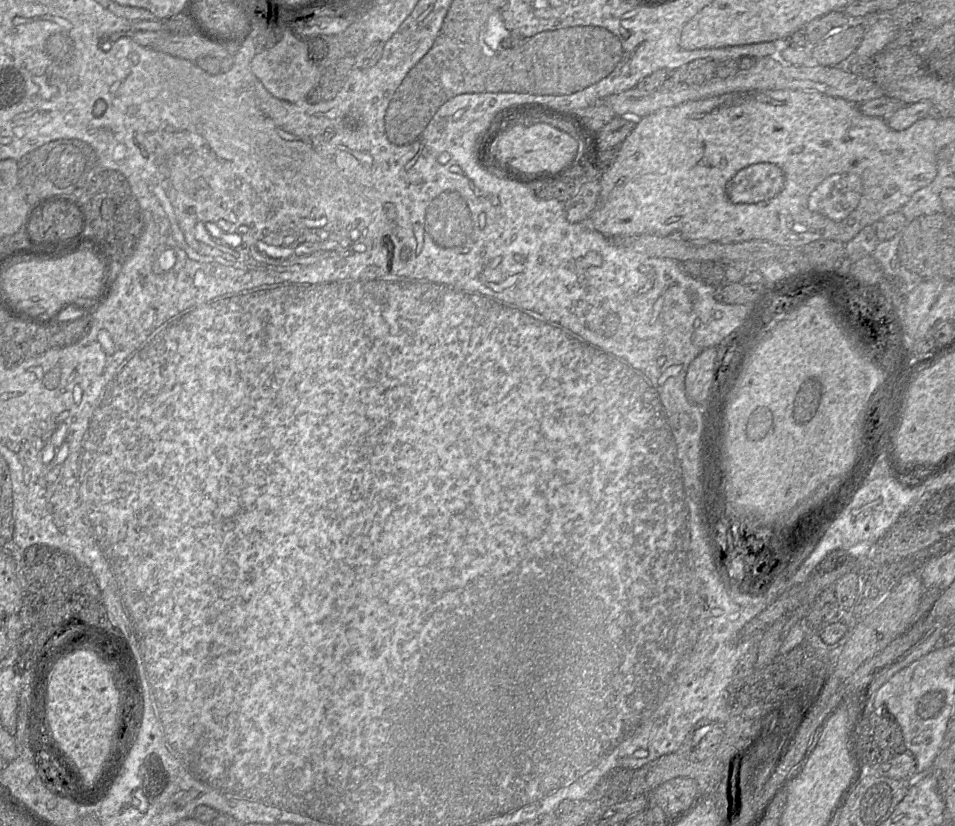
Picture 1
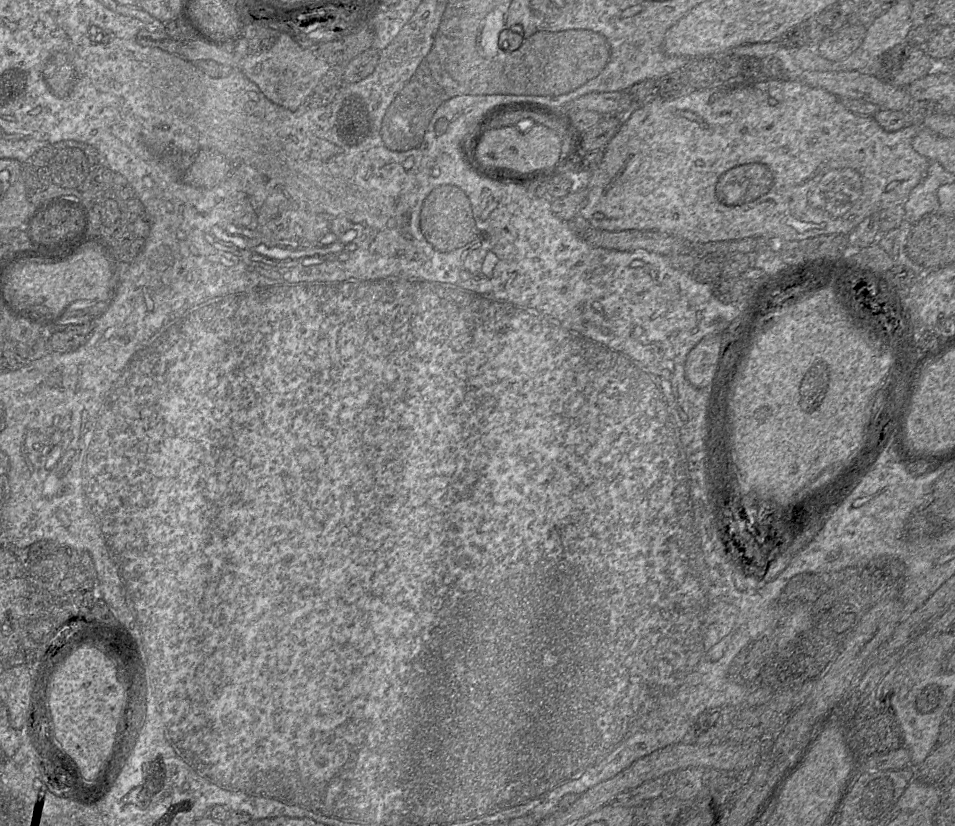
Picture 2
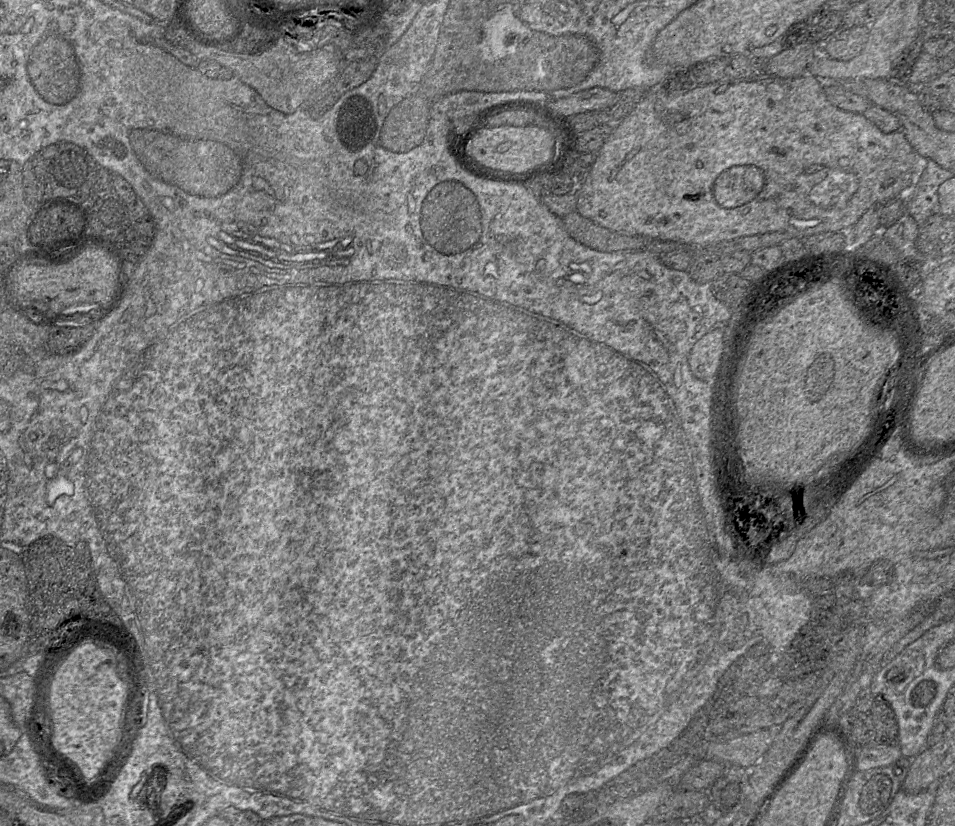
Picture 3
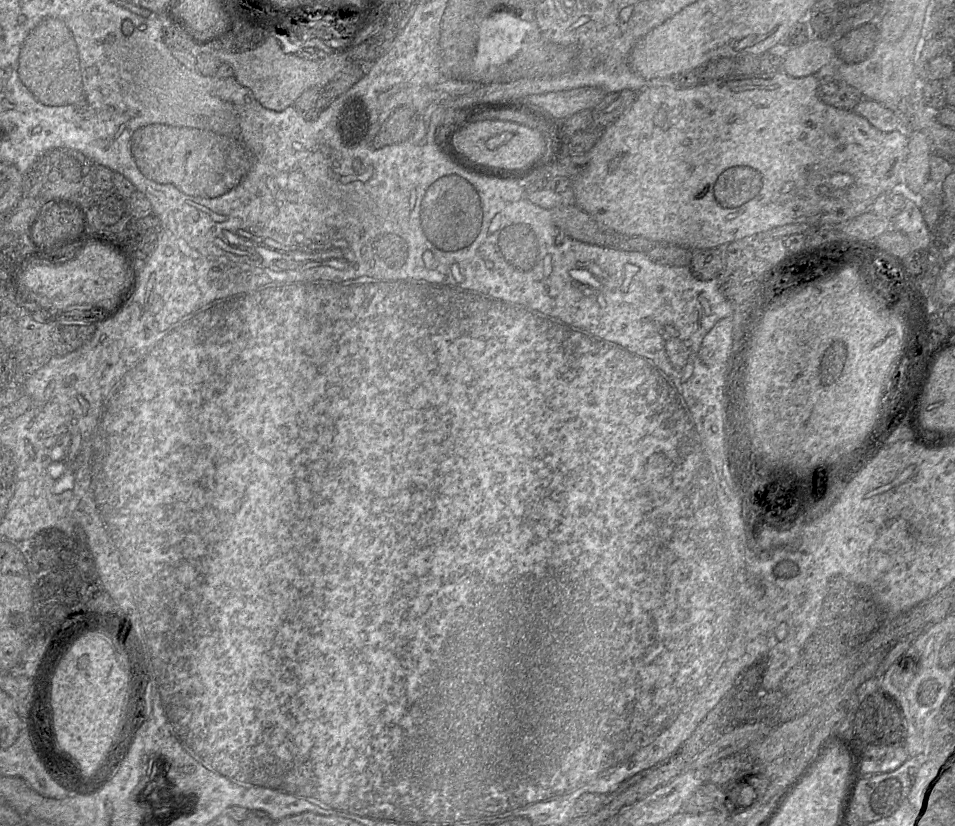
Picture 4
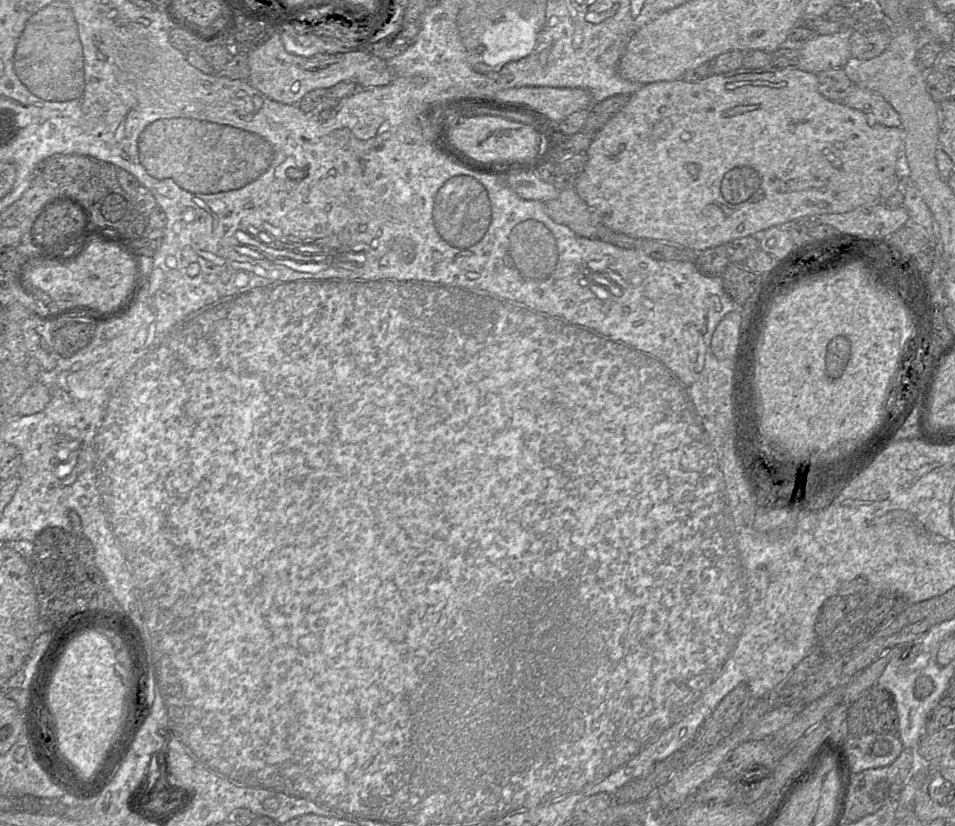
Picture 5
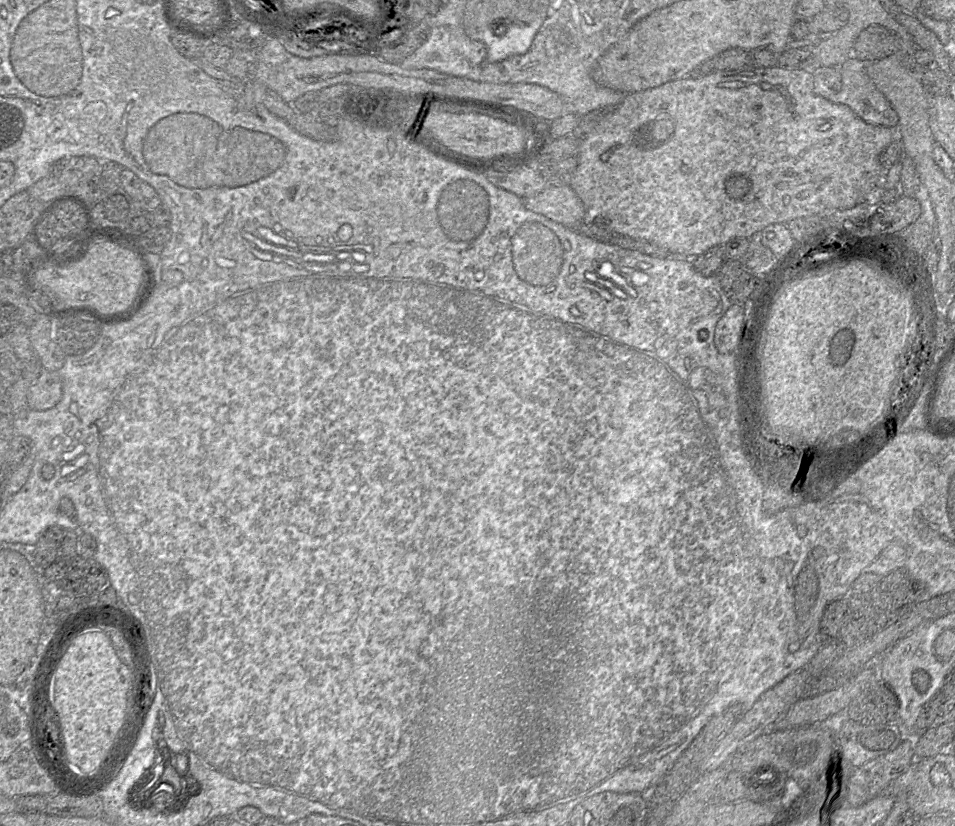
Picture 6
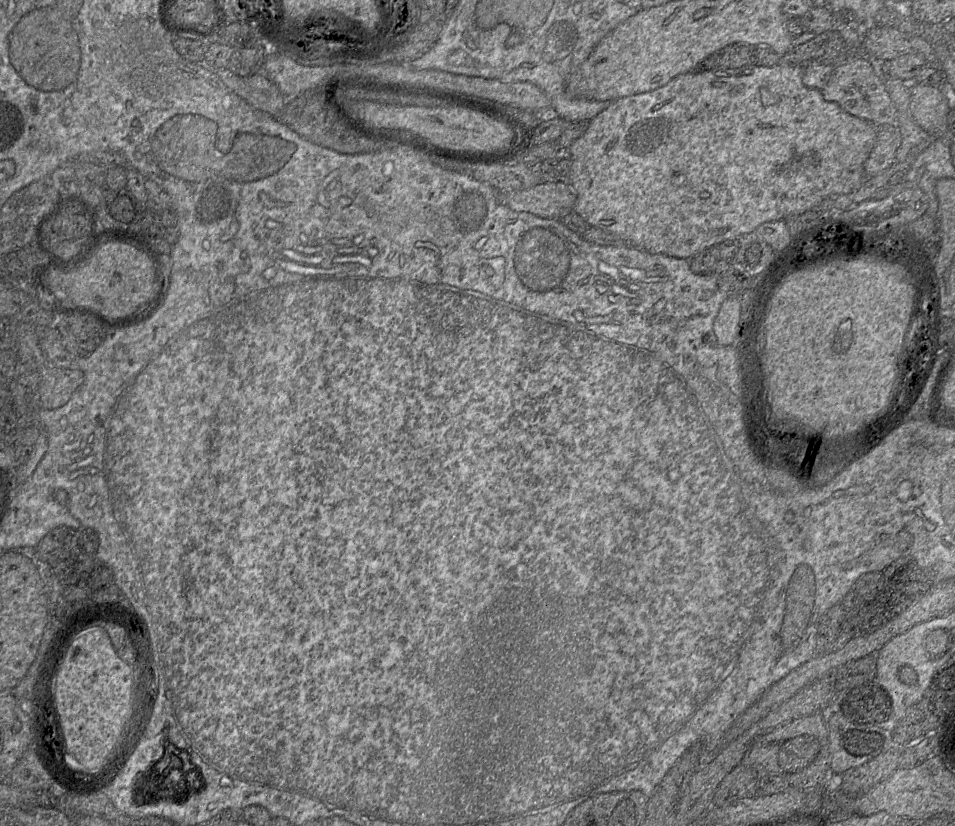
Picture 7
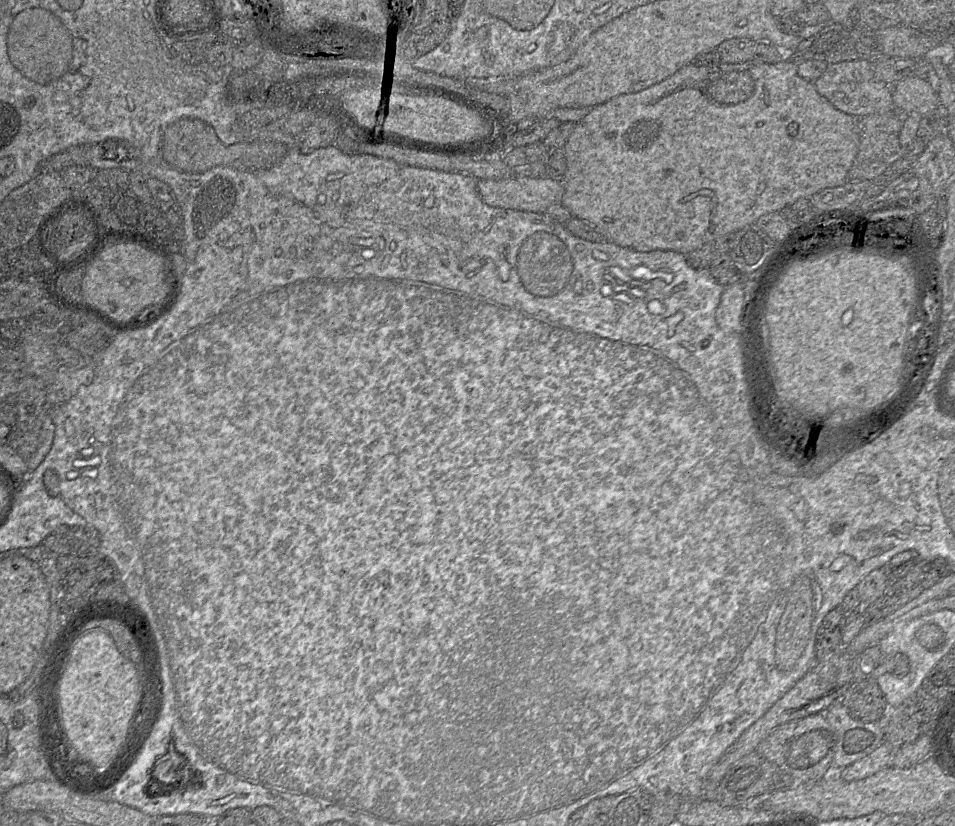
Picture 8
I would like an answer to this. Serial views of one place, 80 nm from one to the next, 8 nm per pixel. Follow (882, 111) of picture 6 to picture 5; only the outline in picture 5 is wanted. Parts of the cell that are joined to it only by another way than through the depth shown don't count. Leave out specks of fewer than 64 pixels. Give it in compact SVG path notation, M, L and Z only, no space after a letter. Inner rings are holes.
M853 84L843 103L863 112L872 122L886 127L901 127L899 114L876 92Z

